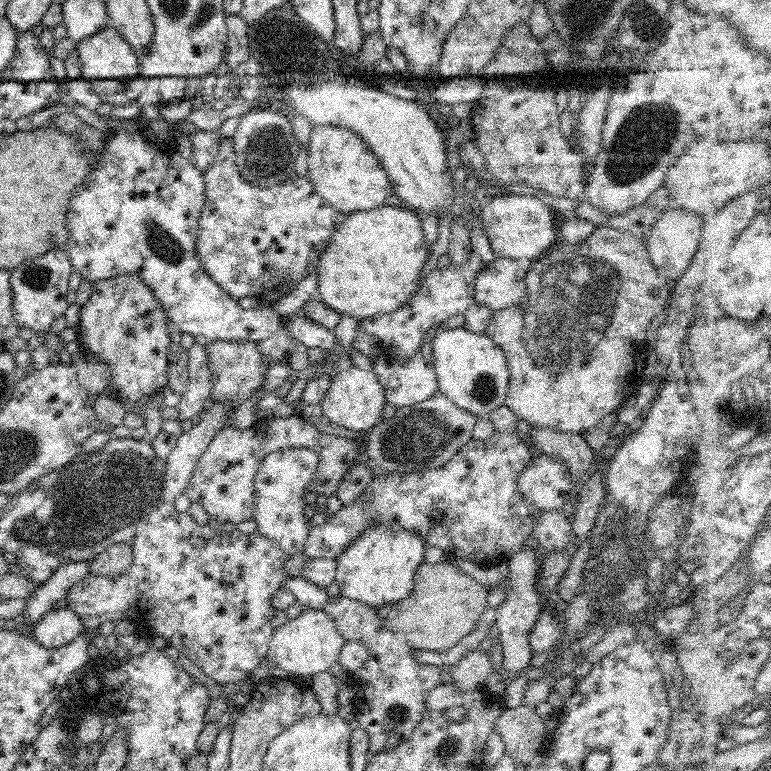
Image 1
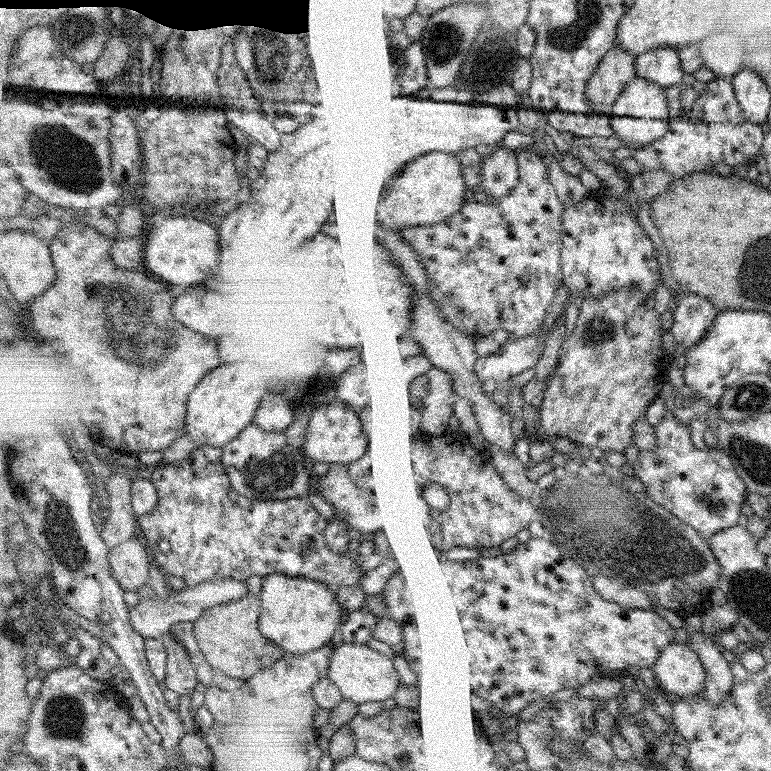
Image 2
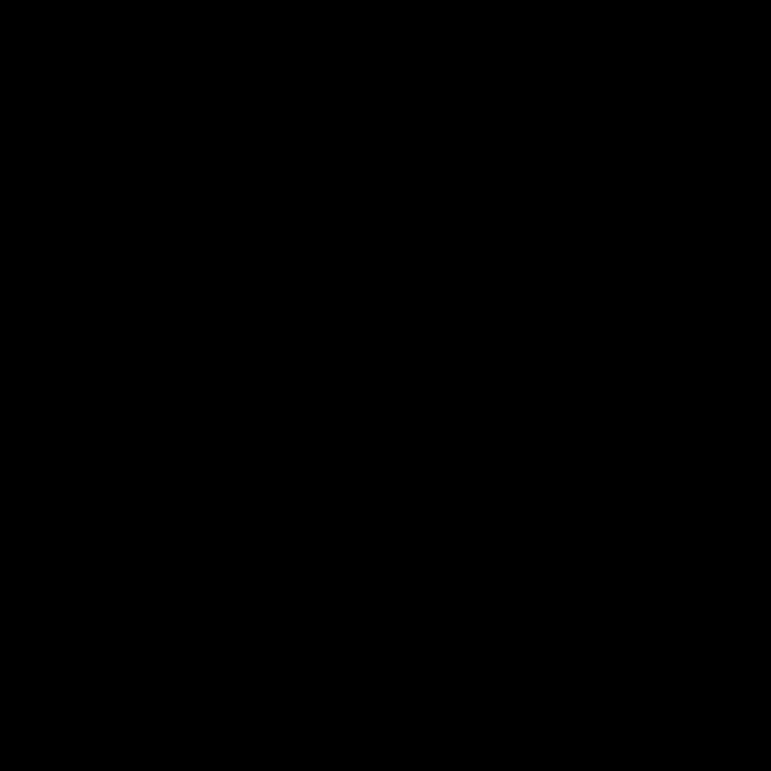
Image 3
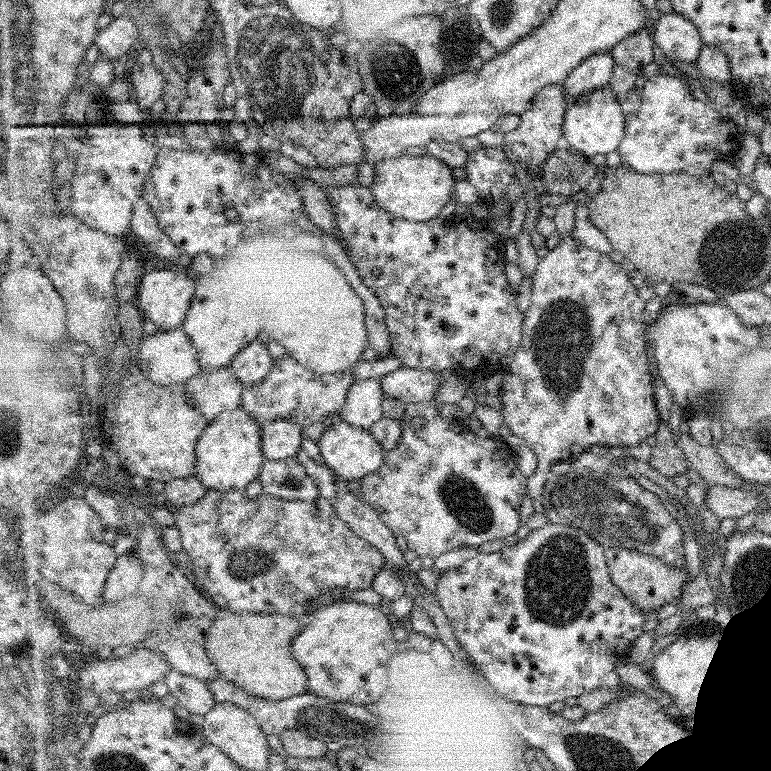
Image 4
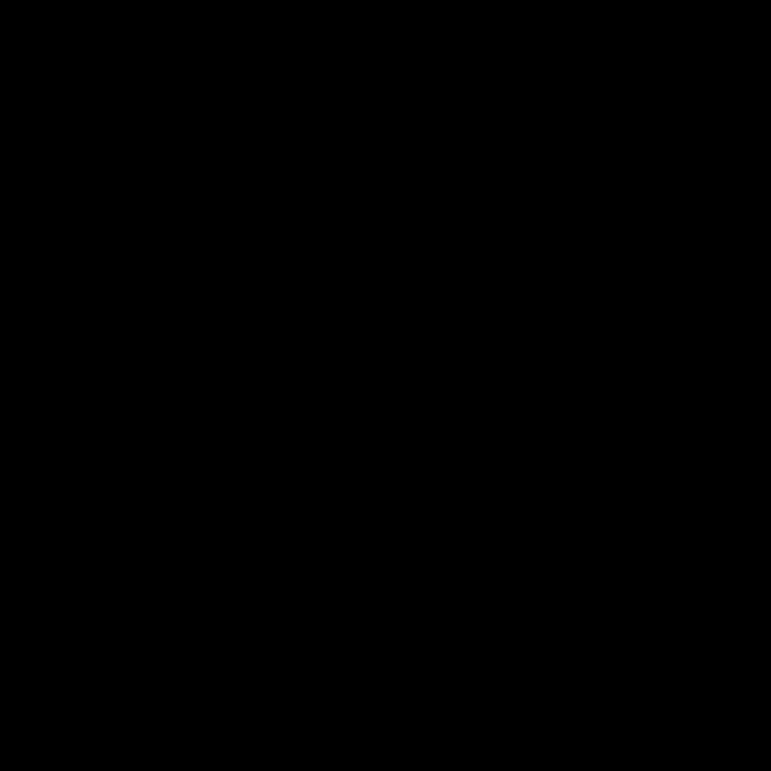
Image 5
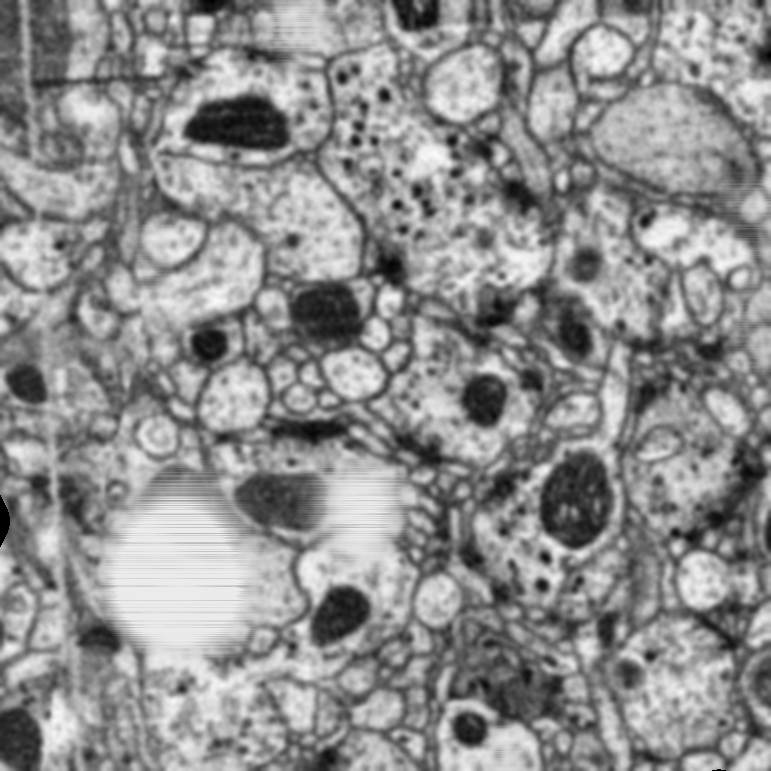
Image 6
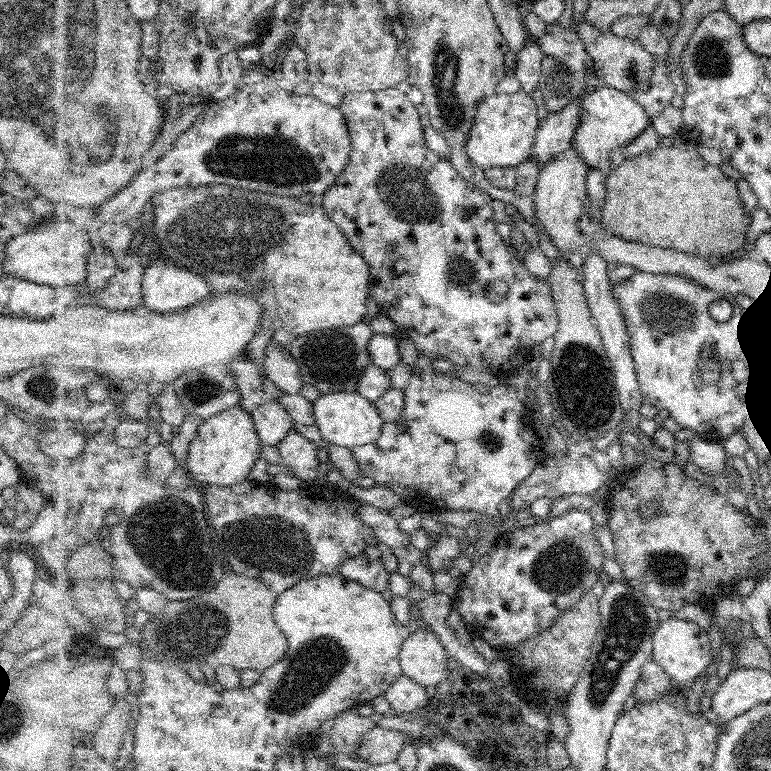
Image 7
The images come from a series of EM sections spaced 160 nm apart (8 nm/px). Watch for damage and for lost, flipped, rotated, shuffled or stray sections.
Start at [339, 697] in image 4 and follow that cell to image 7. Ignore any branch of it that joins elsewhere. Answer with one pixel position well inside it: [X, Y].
[193, 747]

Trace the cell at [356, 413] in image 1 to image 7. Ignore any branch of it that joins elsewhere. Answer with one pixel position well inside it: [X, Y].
[347, 419]

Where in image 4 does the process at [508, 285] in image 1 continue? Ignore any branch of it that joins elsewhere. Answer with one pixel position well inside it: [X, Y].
[169, 357]

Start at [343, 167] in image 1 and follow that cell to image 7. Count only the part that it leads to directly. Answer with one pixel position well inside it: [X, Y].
[507, 128]

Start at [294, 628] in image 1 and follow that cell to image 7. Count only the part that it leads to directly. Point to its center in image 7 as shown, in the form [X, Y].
[425, 661]

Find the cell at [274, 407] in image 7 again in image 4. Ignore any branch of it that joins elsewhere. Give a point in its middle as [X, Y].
[281, 441]

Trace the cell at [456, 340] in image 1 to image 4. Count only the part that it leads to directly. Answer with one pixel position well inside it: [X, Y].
[230, 453]

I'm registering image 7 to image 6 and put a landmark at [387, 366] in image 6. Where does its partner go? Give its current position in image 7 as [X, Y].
[392, 413]

